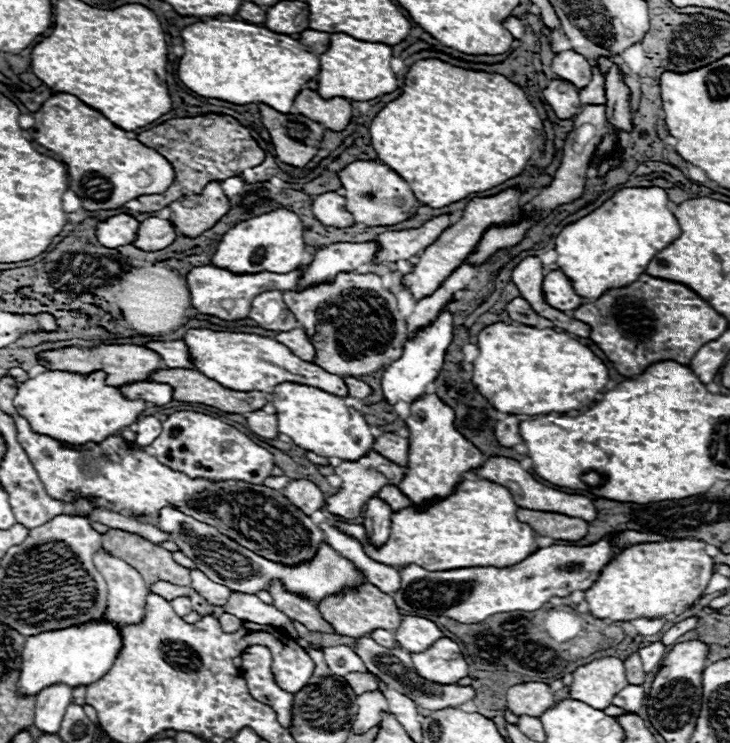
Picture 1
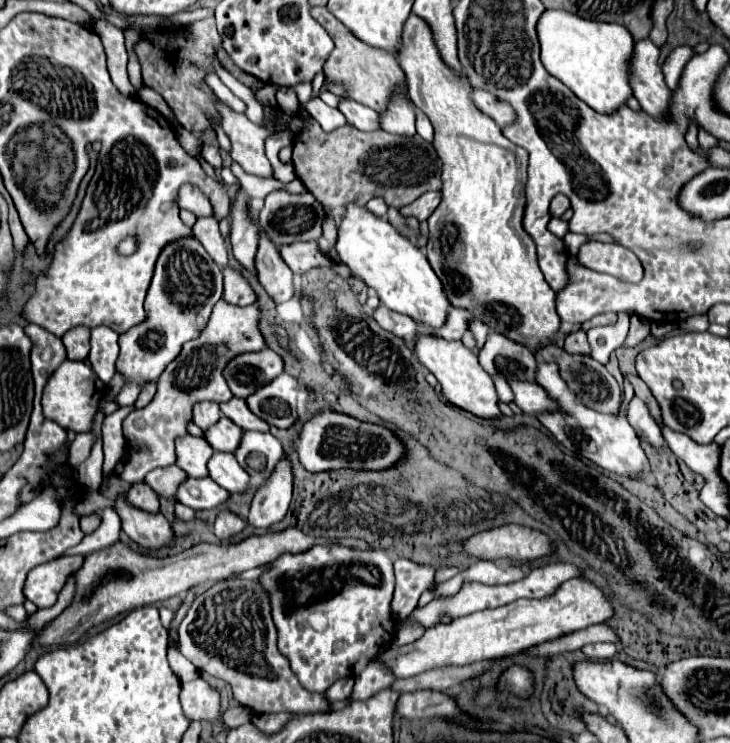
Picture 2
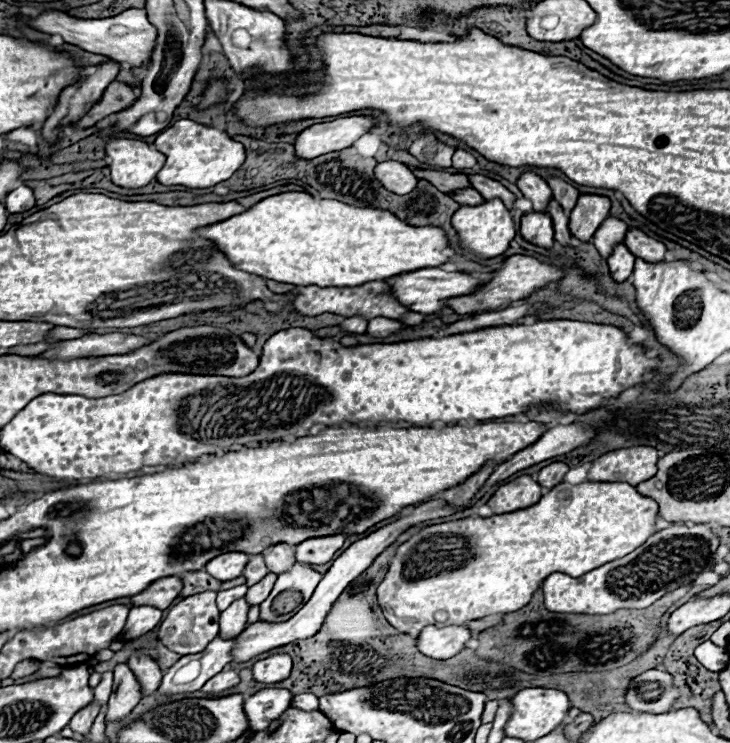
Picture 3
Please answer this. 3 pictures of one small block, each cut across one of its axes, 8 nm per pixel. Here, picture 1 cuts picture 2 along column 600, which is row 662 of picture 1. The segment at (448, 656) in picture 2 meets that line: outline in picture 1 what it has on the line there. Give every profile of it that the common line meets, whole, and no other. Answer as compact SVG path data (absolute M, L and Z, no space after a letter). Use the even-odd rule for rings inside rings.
M600 658L574 672L570 700L580 700L594 708L608 708L614 696L626 688L624 662L618 658Z

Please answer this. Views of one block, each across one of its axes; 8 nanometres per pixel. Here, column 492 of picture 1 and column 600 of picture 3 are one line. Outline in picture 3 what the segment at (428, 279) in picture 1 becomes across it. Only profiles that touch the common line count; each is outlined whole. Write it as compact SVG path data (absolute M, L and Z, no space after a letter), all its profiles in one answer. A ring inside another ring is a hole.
M582 194L570 212L570 232L582 240L590 242L600 224L610 216L610 200L606 196Z

